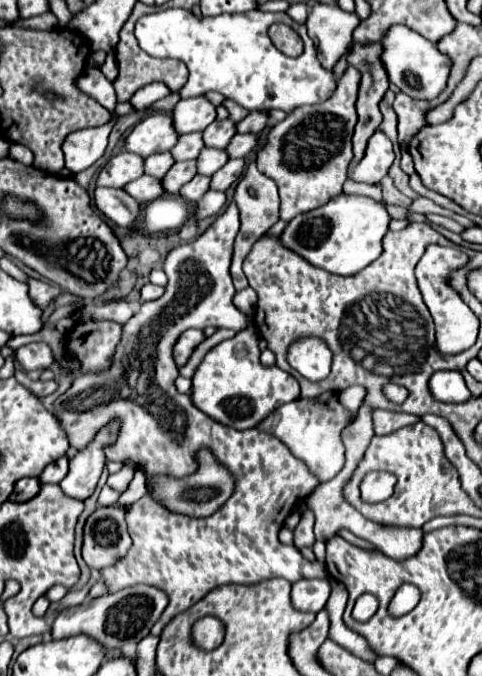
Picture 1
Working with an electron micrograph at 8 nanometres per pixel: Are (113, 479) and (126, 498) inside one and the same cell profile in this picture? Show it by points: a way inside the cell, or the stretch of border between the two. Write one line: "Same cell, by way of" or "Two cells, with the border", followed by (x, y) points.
Two cells, with the border (121, 494), (123, 494), (126, 491), (126, 488), (128, 488), (130, 482), (132, 482), (132, 478), (134, 478), (134, 470), (132, 470), (133, 465)

